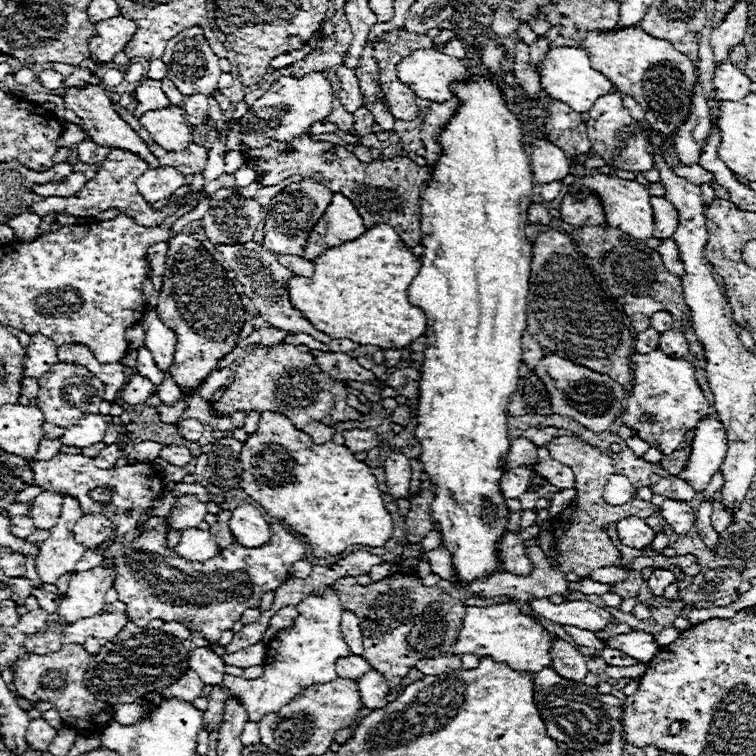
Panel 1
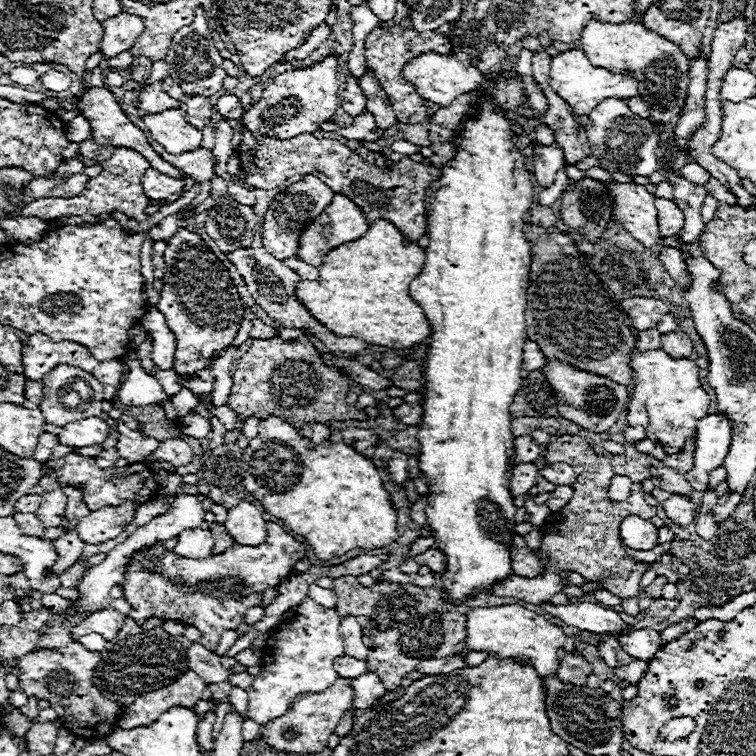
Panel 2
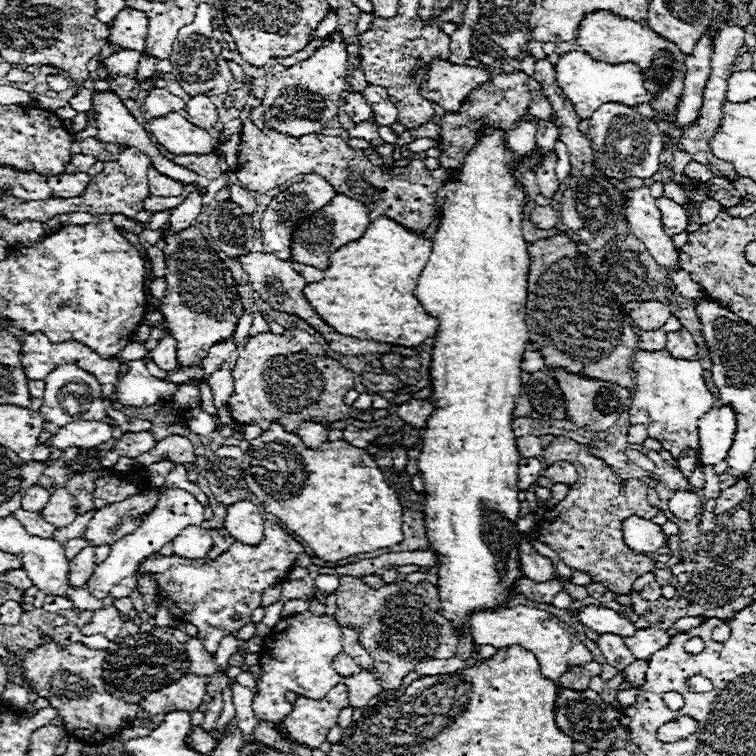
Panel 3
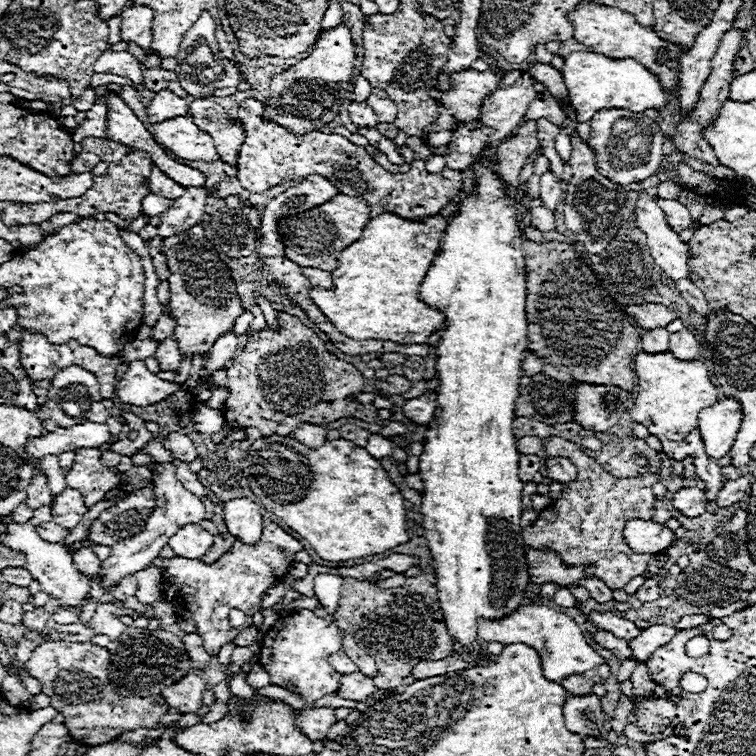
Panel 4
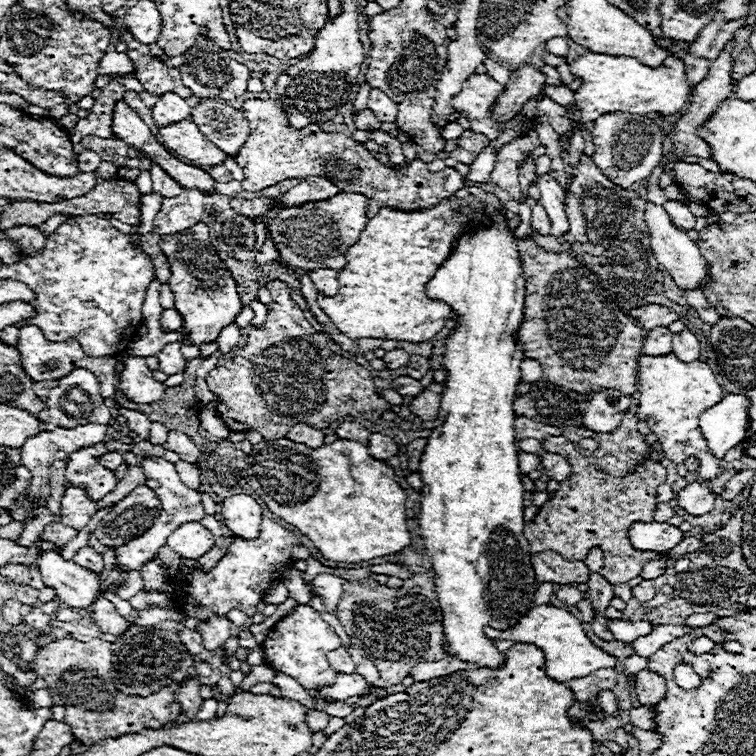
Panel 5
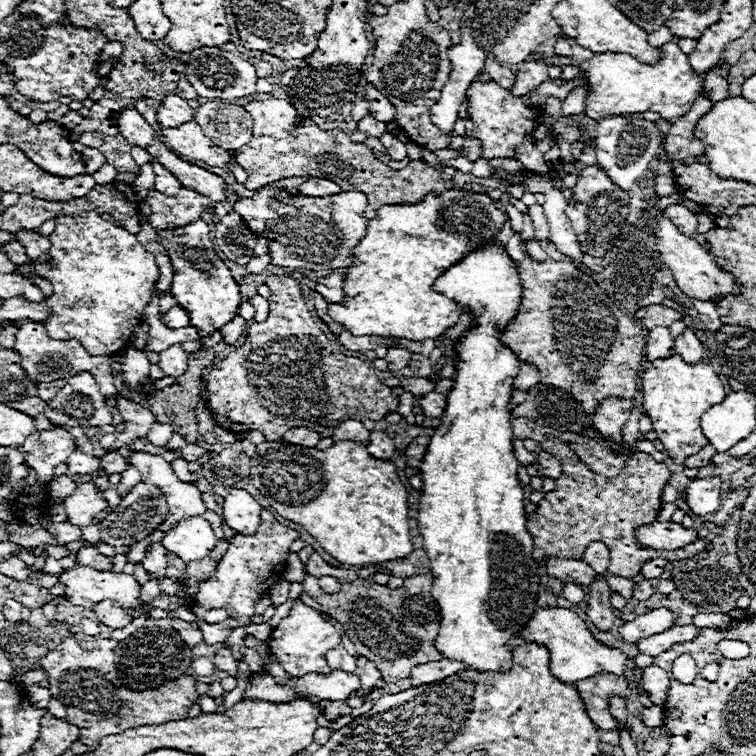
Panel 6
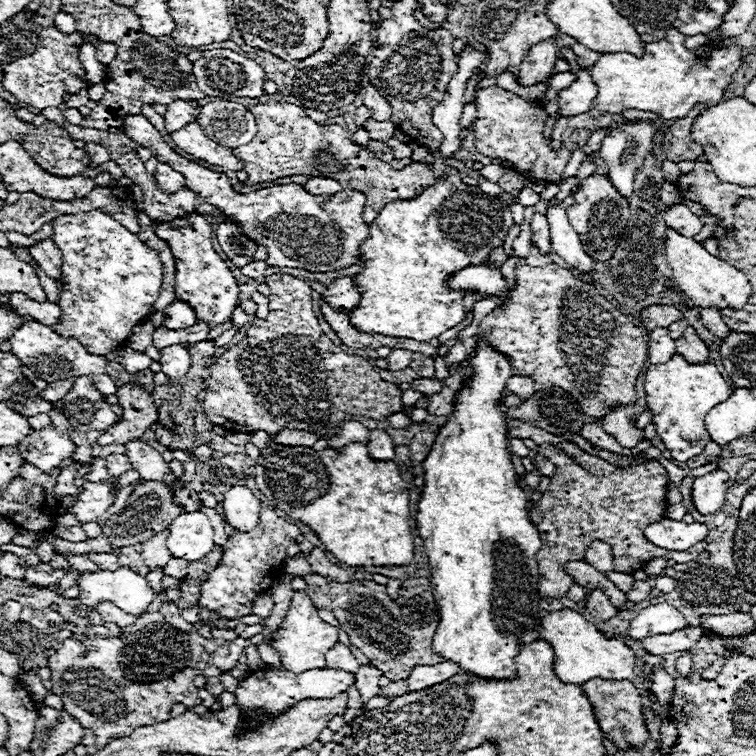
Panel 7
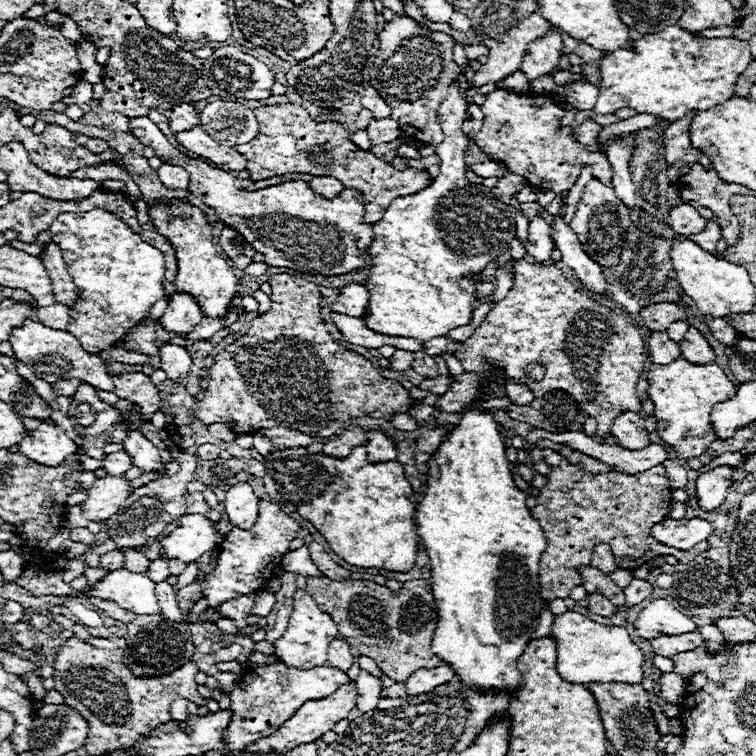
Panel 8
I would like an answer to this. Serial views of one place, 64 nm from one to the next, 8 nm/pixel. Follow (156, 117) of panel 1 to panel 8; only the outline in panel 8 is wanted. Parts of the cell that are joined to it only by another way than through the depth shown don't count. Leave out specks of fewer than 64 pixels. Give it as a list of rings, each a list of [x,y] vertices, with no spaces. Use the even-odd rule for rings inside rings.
[[[194,126],[190,130],[178,132],[176,134],[176,142],[186,148],[188,152],[192,152],[198,158],[204,158],[212,164],[218,166],[226,166],[228,170],[240,172],[246,170],[246,158],[242,154],[238,154],[234,148],[230,146],[222,146],[216,140],[212,140],[200,126]]]

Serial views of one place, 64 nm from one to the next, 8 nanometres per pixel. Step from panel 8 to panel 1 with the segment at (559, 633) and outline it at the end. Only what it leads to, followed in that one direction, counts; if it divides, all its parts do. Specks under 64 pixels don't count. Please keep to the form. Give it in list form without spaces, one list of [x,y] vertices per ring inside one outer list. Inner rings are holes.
[[[498,604],[488,608],[468,606],[466,618],[458,632],[456,642],[450,646],[450,656],[474,654],[474,656],[490,656],[498,662],[506,662],[510,668],[520,672],[538,672],[544,666],[552,666],[548,648],[554,634],[536,624],[530,616],[524,616],[514,604]]]

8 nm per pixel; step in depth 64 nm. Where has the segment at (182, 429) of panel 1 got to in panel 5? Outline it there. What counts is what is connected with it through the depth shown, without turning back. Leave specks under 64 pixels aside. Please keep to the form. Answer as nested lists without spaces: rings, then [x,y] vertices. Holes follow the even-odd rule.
[[[200,406],[198,410],[200,410],[198,418],[200,418],[200,428],[202,428],[202,430],[206,430],[208,434],[212,434],[212,436],[216,436],[216,438],[222,438],[222,440],[230,436],[230,430],[228,430],[226,424],[222,422],[222,418],[216,414],[216,410],[208,410],[208,408],[204,408],[204,406]]]

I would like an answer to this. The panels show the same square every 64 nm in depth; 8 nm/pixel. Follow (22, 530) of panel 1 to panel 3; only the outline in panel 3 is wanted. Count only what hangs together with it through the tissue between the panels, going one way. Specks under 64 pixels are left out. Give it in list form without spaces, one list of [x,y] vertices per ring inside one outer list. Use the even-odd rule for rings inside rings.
[[[18,508],[12,516],[18,518],[18,522],[20,522],[30,534],[38,534],[38,536],[44,536],[44,538],[52,538],[52,532],[56,530],[54,526],[50,526],[48,522],[44,522],[36,512],[28,512],[28,510]]]

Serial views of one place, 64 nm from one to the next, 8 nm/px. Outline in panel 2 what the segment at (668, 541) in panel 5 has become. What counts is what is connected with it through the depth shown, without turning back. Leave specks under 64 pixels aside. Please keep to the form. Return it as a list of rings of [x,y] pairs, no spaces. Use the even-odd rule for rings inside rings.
[[[628,516],[620,524],[620,538],[634,550],[652,550],[656,546],[658,528],[640,516]]]

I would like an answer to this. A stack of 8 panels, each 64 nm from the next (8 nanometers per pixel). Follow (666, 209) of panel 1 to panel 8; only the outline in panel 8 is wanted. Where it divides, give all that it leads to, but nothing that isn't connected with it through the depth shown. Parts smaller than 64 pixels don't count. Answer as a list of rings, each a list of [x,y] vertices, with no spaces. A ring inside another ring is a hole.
[[[680,204],[674,206],[668,214],[668,224],[674,232],[682,234],[682,236],[690,236],[690,234],[698,234],[706,228],[706,218],[702,218],[694,206],[690,204]]]

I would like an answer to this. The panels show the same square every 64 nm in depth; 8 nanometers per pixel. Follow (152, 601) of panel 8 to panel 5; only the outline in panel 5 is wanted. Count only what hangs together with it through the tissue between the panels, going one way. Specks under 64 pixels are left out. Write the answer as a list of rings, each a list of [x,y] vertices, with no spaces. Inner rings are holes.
[[[46,550],[36,558],[46,588],[56,592],[56,600],[70,608],[88,608],[98,594],[98,574],[64,560],[60,552]]]

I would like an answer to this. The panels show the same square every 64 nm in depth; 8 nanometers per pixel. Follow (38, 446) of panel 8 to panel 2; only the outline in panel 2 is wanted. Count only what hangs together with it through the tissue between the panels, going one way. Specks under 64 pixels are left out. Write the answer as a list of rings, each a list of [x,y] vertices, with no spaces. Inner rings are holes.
[[[90,416],[72,424],[66,424],[62,428],[62,434],[58,434],[58,442],[66,444],[66,446],[94,446],[94,444],[102,444],[108,436],[108,424],[98,418],[98,416]],[[26,494],[26,496],[22,496],[22,498],[16,502],[14,512],[22,512],[22,514],[26,514],[26,512],[36,512],[38,506],[40,506],[40,496],[38,496],[38,494]]]

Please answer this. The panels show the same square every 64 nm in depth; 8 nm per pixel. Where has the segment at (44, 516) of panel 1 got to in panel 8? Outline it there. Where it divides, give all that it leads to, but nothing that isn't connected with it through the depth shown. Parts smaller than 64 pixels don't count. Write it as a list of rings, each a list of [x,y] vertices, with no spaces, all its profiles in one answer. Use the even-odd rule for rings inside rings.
[[[124,476],[100,478],[86,490],[86,500],[82,502],[82,516],[86,520],[98,522],[108,520],[112,514],[118,512],[118,508],[124,504],[128,496],[130,482],[124,480]]]

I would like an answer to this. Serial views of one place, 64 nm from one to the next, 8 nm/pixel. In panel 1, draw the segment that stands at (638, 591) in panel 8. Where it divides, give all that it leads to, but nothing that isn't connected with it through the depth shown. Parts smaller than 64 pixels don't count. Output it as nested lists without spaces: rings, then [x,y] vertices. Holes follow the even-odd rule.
[[[656,568],[656,570],[652,572],[650,580],[648,580],[648,588],[650,588],[650,592],[652,592],[654,596],[662,596],[664,588],[666,588],[666,586],[670,586],[670,584],[674,584],[674,582],[676,582],[676,578],[672,576],[672,572],[670,572],[670,570]]]

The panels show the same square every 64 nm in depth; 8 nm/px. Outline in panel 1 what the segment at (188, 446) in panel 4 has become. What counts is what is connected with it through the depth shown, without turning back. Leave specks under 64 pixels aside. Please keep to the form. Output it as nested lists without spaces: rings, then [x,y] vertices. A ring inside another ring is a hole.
[[[164,446],[160,458],[164,458],[172,466],[184,466],[192,460],[192,454],[186,446]]]

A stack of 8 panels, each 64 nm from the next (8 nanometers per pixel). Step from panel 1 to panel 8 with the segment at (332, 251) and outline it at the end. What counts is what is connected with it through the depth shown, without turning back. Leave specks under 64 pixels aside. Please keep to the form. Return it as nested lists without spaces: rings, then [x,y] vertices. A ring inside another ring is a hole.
[[[454,80],[448,88],[448,96],[444,98],[438,110],[440,126],[446,136],[444,142],[436,146],[436,154],[442,160],[438,176],[432,180],[432,184],[426,190],[420,190],[418,194],[412,196],[396,198],[382,214],[382,220],[372,224],[374,238],[368,246],[368,254],[372,256],[372,268],[364,284],[364,288],[370,292],[370,302],[368,302],[366,316],[362,316],[364,324],[370,330],[426,342],[436,336],[446,336],[452,328],[470,324],[474,302],[476,302],[474,298],[476,280],[468,280],[468,278],[462,280],[462,276],[466,272],[474,272],[474,274],[482,272],[486,264],[498,258],[506,248],[510,248],[510,242],[516,238],[514,208],[510,206],[510,198],[512,194],[520,192],[528,182],[512,172],[506,172],[494,188],[472,186],[464,178],[466,162],[463,157],[468,145],[468,137],[462,132],[462,122],[465,120],[467,108],[466,98],[460,96],[458,80]]]

